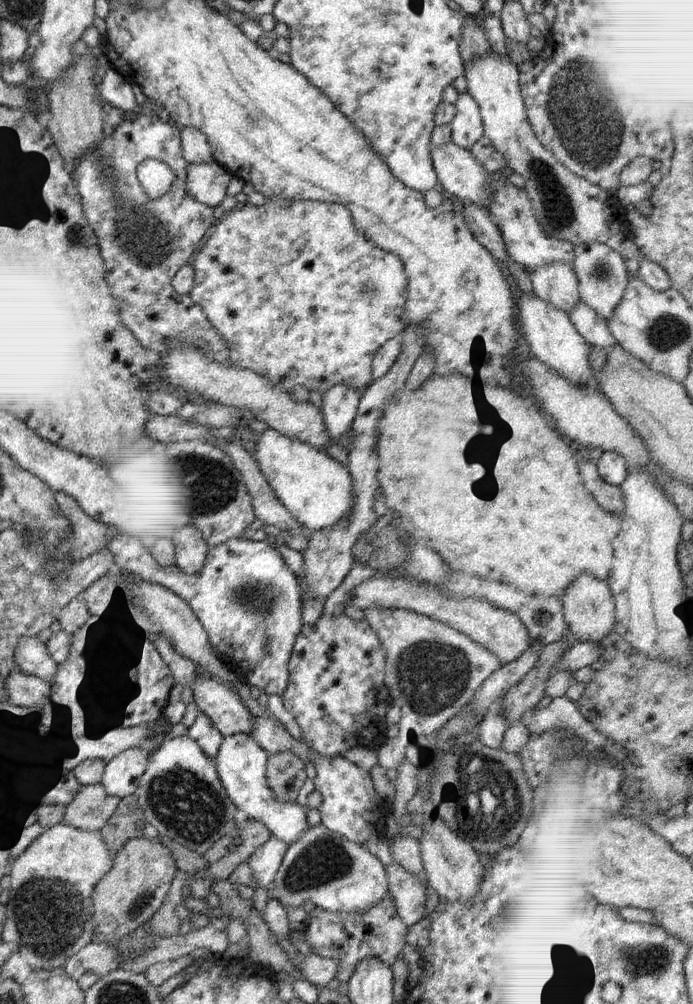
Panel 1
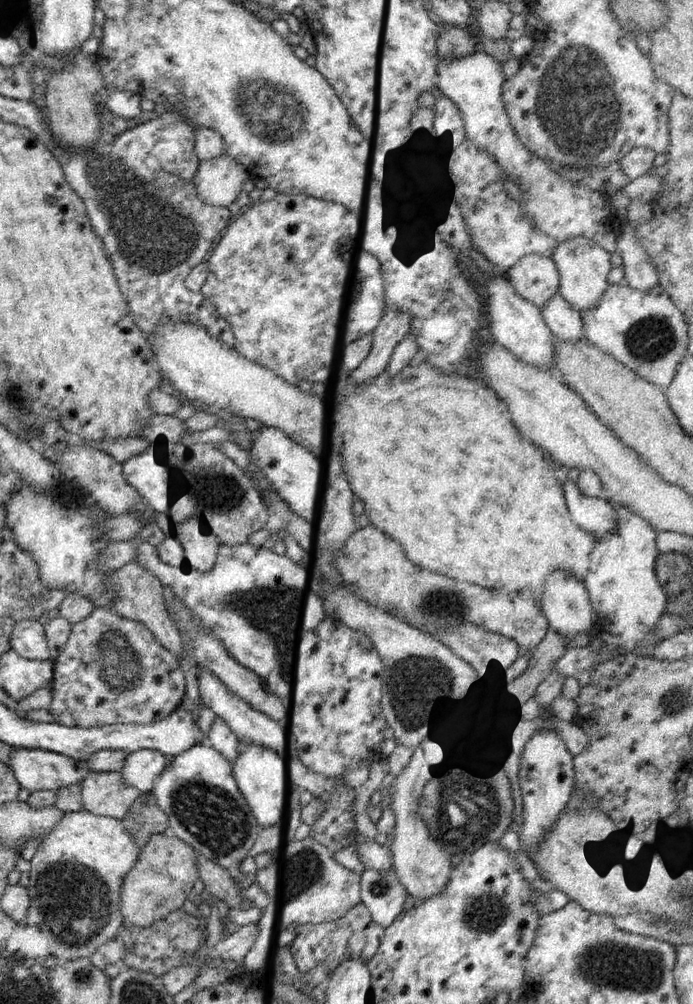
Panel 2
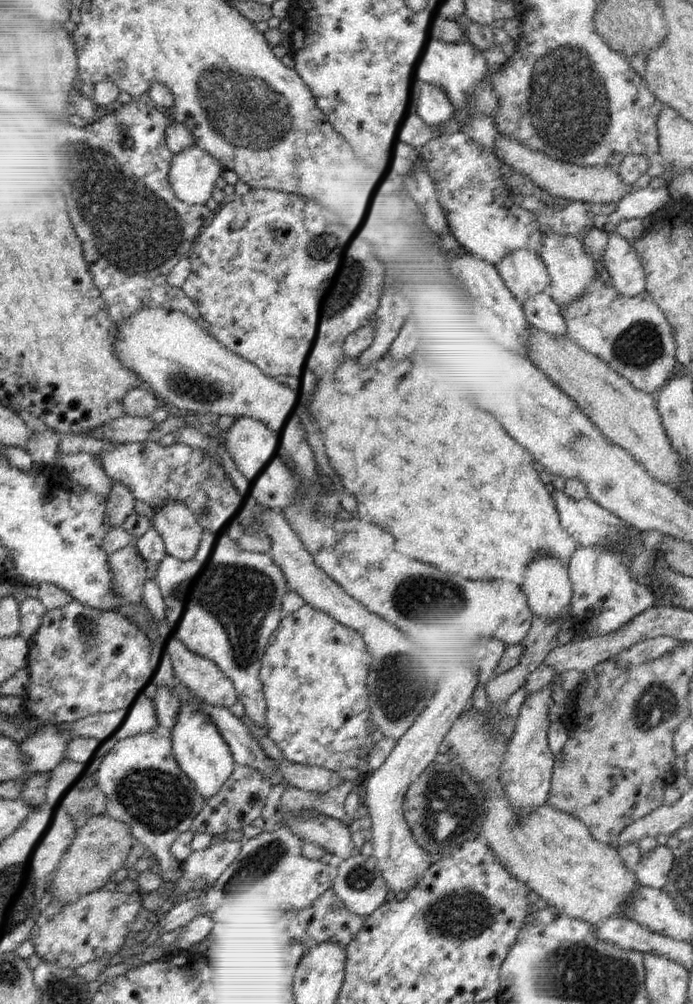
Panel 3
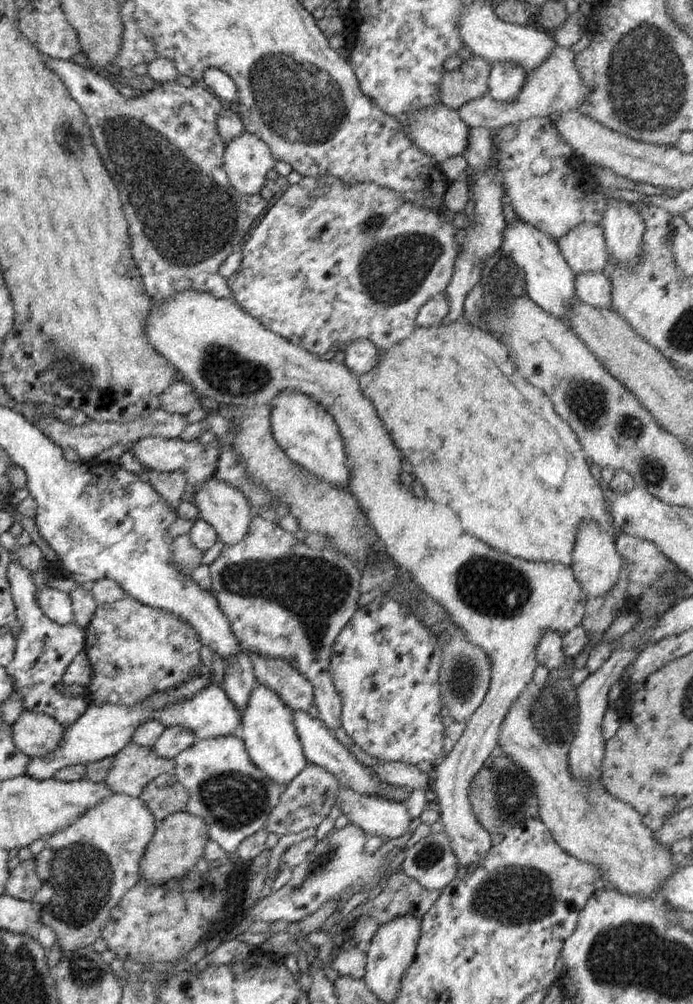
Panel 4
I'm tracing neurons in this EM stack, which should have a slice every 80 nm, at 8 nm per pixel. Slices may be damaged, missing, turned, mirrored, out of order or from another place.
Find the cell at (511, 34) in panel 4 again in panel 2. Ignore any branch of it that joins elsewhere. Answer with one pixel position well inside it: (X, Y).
(564, 212)

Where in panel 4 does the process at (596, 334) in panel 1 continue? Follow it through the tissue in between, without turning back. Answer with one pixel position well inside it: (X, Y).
(594, 290)

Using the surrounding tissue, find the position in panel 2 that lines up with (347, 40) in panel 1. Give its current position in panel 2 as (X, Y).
(362, 48)

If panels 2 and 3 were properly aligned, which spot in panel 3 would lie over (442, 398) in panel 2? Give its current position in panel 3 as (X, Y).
(437, 398)

